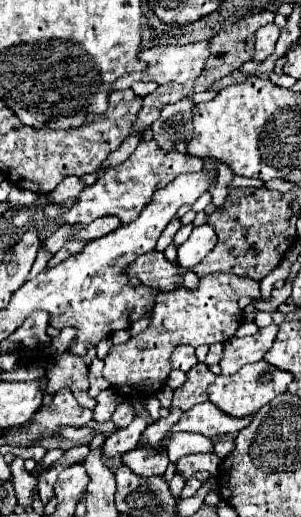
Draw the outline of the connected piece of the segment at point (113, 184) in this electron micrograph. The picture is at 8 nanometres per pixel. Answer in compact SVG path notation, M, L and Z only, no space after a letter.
M154 139L152 141L140 141L136 151L122 165L106 169L94 185L84 187L84 191L78 195L76 205L62 213L60 225L92 223L94 219L106 217L106 215L114 215L122 223L130 223L140 215L140 211L144 209L144 205L150 201L152 193L156 191L158 183L166 175L202 171L202 167L204 167L204 159L200 159L200 157L184 155L184 153L178 153L178 151L164 151L164 149L158 147L158 143Z

